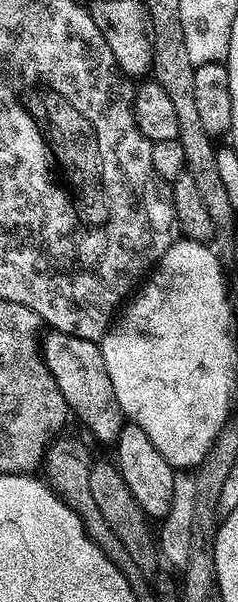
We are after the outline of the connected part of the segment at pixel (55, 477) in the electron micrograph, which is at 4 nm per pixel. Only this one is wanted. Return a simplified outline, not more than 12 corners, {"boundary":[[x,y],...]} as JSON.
{"boundary":[[58,435],[45,452],[49,487],[81,517],[123,575],[142,573],[91,495],[94,457]]}

